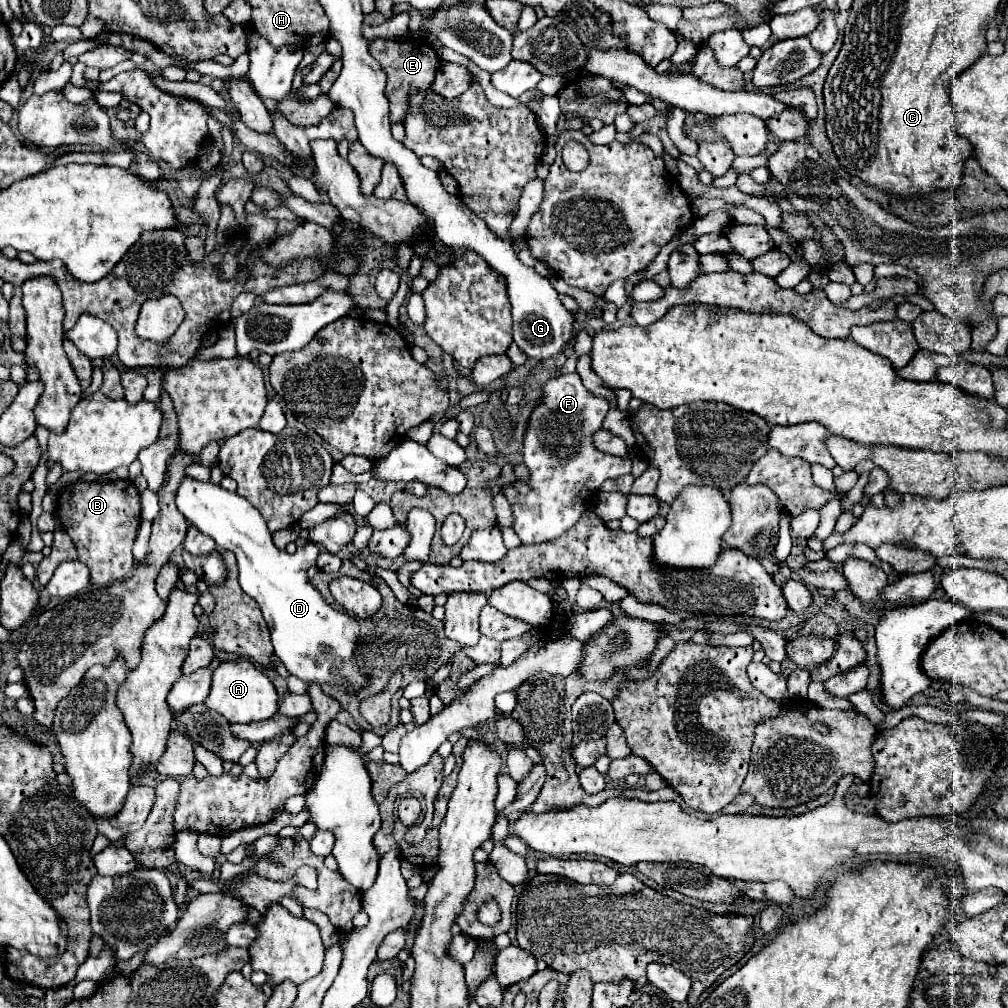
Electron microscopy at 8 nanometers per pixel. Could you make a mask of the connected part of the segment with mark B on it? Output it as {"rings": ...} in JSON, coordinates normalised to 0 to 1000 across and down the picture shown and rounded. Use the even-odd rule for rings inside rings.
{"rings":[[[131,476],[115,478],[77,478],[58,490],[56,508],[63,526],[75,540],[77,556],[89,563],[89,577],[107,581],[131,569],[131,538],[139,520],[139,494]]]}

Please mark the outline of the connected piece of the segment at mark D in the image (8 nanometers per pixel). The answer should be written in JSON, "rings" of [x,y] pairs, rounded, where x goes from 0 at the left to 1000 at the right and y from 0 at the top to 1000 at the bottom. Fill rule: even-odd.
{"rings":[[[185,472],[177,484],[177,502],[190,522],[212,534],[218,544],[234,550],[238,581],[256,597],[268,625],[272,649],[280,655],[288,669],[315,679],[347,677],[351,685],[365,679],[363,669],[355,665],[349,653],[357,627],[355,615],[325,601],[317,587],[306,577],[304,565],[313,562],[313,554],[317,552],[317,542],[313,538],[296,544],[294,550],[274,544],[260,510],[234,488],[226,488],[208,476],[198,478]],[[300,647],[308,647],[310,653]]]}

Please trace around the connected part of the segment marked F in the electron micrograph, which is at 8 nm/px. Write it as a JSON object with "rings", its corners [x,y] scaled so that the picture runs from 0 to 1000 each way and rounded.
{"rings":[[[573,371],[546,375],[538,383],[538,397],[528,407],[524,425],[520,431],[520,444],[518,444],[518,456],[522,464],[526,466],[526,474],[510,476],[508,480],[498,484],[498,490],[506,498],[506,504],[510,510],[508,524],[518,536],[518,540],[534,540],[534,538],[556,534],[556,530],[563,528],[575,516],[577,508],[587,504],[589,492],[601,476],[605,474],[609,476],[609,474],[615,474],[617,470],[625,470],[627,466],[625,454],[615,454],[615,452],[595,448],[589,440],[589,431],[597,425],[597,419],[603,407],[605,407],[605,399],[601,395],[593,395],[587,389],[583,389]]]}

